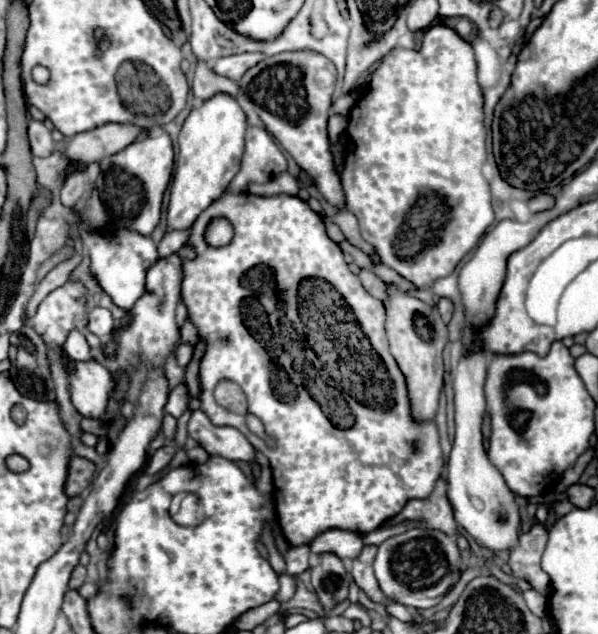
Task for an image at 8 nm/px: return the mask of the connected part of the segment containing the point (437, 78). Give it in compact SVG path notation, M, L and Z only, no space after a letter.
M436 24L426 28L424 40L418 50L406 50L406 48L394 48L390 50L382 60L376 72L372 74L370 92L350 110L350 122L346 128L350 136L350 152L344 162L342 170L342 186L346 192L346 210L356 214L360 222L360 234L366 242L372 242L382 258L382 264L394 268L398 274L402 274L406 280L414 282L418 290L430 286L434 280L444 278L454 272L456 264L468 254L472 248L476 248L480 236L486 232L486 228L494 222L494 210L492 210L492 198L490 198L490 186L486 178L482 176L482 166L486 162L486 128L484 128L484 96L478 84L476 76L476 60L472 44L462 40L456 30Z

